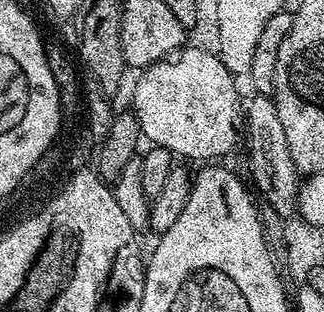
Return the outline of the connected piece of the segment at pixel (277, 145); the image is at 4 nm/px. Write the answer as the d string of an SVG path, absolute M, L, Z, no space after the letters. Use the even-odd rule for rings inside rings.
M254 93L253 99L247 102L247 134L249 138L249 162L253 165L252 185L265 194L264 201L278 213L278 216L284 220L289 220L293 214L298 213L297 197L301 191L302 175L299 173L295 160L291 158L291 148L287 146L287 132L283 130L283 123L279 120L277 104L272 97L267 94Z

